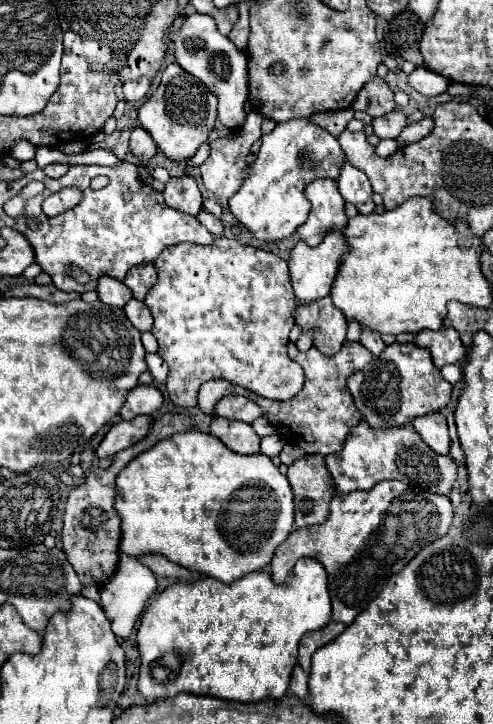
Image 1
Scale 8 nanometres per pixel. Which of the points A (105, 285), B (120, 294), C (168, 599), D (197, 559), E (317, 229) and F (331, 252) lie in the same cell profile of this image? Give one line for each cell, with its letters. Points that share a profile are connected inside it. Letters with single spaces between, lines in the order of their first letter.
A B
C
D
E
F

